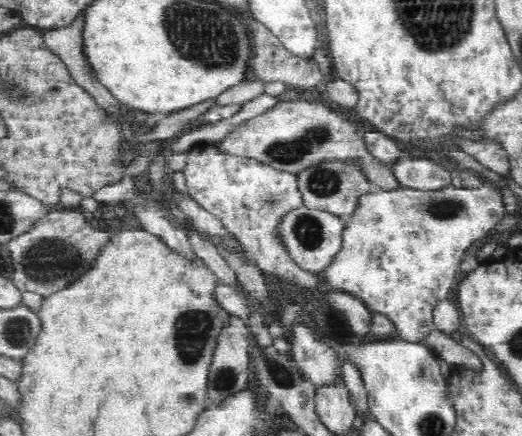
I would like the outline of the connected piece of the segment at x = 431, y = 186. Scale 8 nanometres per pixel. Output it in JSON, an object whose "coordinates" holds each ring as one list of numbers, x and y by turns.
{"coordinates":[[431,157,404,159,398,161,393,169,397,179,409,189,437,191,451,184,450,171]]}

